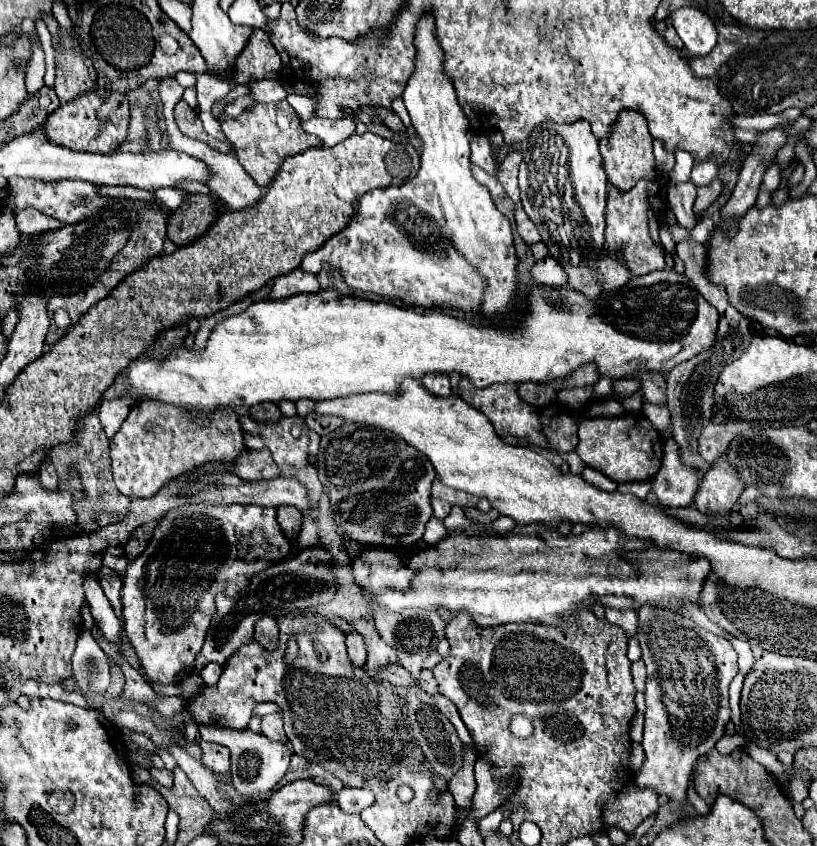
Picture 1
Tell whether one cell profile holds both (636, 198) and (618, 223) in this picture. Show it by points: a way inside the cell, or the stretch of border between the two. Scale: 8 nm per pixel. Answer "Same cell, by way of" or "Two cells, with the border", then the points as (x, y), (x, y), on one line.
Same cell, by way of (630, 217), (619, 226)

